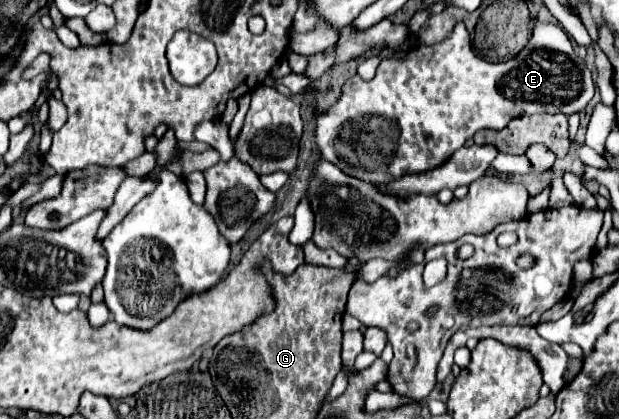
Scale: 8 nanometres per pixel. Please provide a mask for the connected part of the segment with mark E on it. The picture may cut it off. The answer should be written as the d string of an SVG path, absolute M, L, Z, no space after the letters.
M536 21L534 25L534 33L532 33L532 39L528 41L528 45L516 55L512 57L510 61L504 61L504 63L488 63L488 61L482 61L480 57L476 57L476 53L472 51L470 47L470 35L468 31L464 29L464 23L456 23L452 33L442 41L442 43L434 43L434 45L418 45L414 47L412 51L408 51L408 55L404 59L384 59L380 65L378 65L378 71L374 75L374 79L370 81L364 81L362 77L354 75L350 77L344 85L342 85L342 95L338 97L338 101L328 107L324 113L316 113L316 145L320 149L320 155L338 165L344 173L352 175L352 177L358 177L360 181L366 181L366 183L388 183L392 179L398 179L406 173L424 173L424 171L430 171L430 169L436 169L438 165L442 165L442 161L446 161L446 157L452 157L456 153L456 149L460 149L468 139L474 137L476 131L480 129L504 129L510 119L514 117L520 117L520 115L534 115L534 113L564 113L564 115L572 115L572 113L578 113L586 107L586 103L592 99L594 95L594 81L592 81L592 73L588 71L588 67L582 63L582 59L576 55L568 35L564 33L564 29L560 25L544 25L540 21Z

